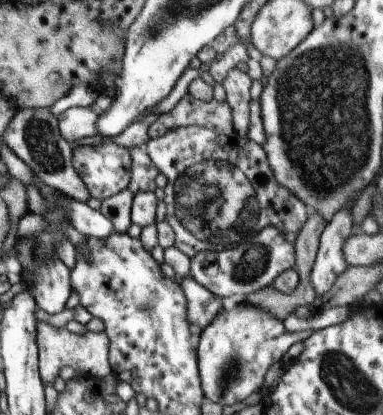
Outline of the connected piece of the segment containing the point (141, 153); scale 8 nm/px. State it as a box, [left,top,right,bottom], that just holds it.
[126,147,158,194]

